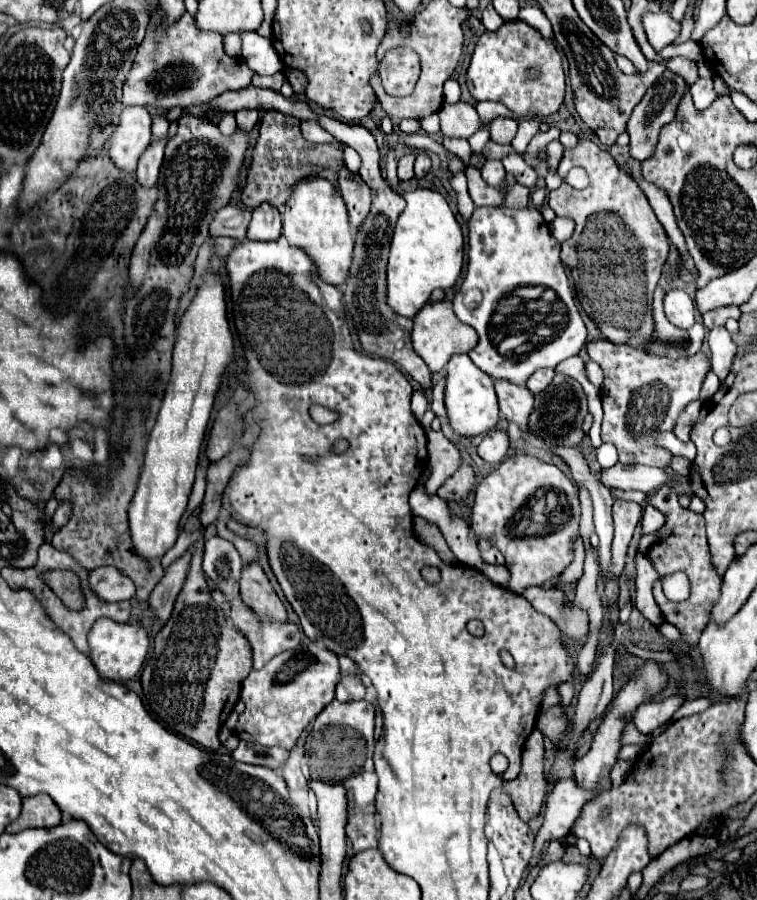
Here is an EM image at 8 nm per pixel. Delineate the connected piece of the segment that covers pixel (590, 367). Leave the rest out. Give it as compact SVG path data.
M587 361L585 365L587 365L587 377L589 377L589 381L595 387L601 387L603 385L603 369L595 361Z

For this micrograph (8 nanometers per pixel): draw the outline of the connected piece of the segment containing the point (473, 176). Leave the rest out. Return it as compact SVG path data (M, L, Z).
M467 167L465 175L467 175L467 183L469 183L469 195L471 195L471 199L473 199L473 203L477 207L483 207L483 205L501 205L503 191L487 185L483 181L481 171L477 167Z

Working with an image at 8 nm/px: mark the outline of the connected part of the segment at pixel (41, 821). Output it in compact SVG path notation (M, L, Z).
M35 795L23 799L21 815L7 827L9 833L19 833L29 827L55 827L61 823L61 811L49 795Z

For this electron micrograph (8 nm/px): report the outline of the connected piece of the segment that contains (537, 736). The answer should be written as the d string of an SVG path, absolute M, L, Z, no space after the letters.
M535 729L523 749L523 769L517 779L505 781L503 791L511 797L513 807L523 823L535 819L545 801L545 773L543 773L543 733Z

